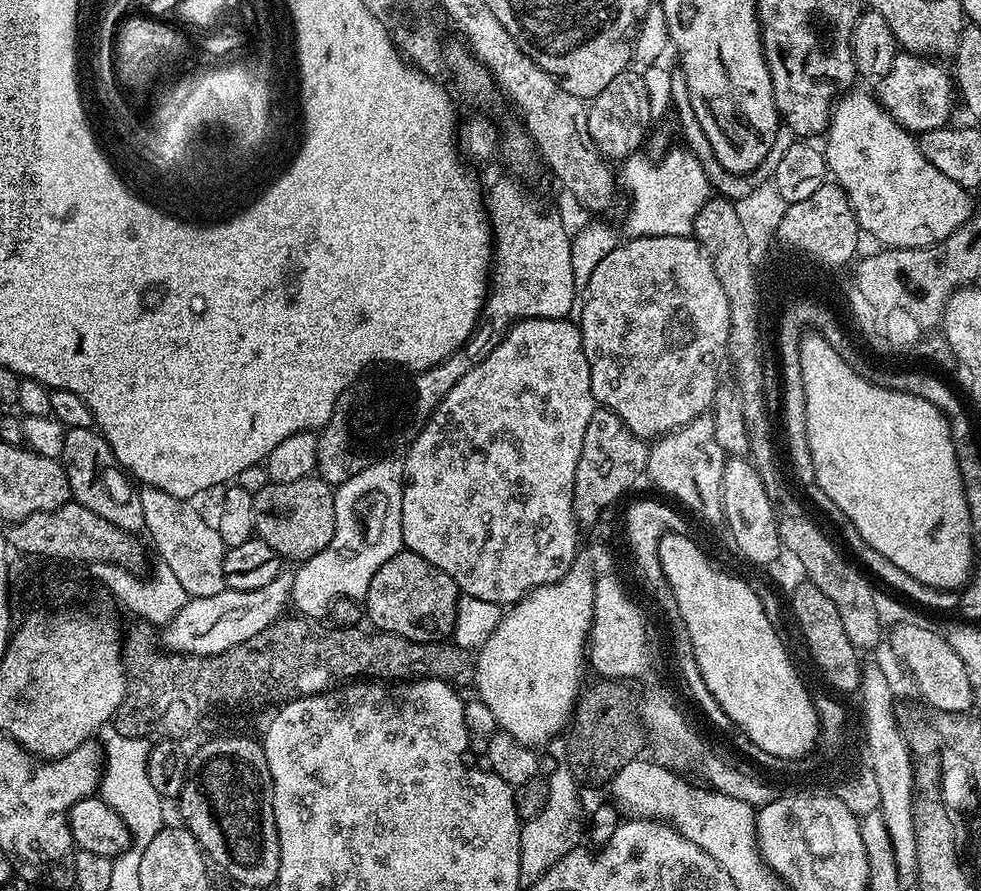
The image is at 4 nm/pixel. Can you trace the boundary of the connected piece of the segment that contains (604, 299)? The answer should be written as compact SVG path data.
M656 236L631 237L620 242L617 247L598 263L590 275L587 287L582 292L582 303L579 305L578 327L584 353L590 366L590 386L601 408L609 408L635 436L641 438L659 438L667 432L677 432L699 416L705 415L712 408L712 400L716 397L716 390L721 383L720 359L725 359L730 338L730 302L726 298L726 290L722 290L722 282L718 282L718 274L714 274L712 257L705 252L704 247L689 236Z

